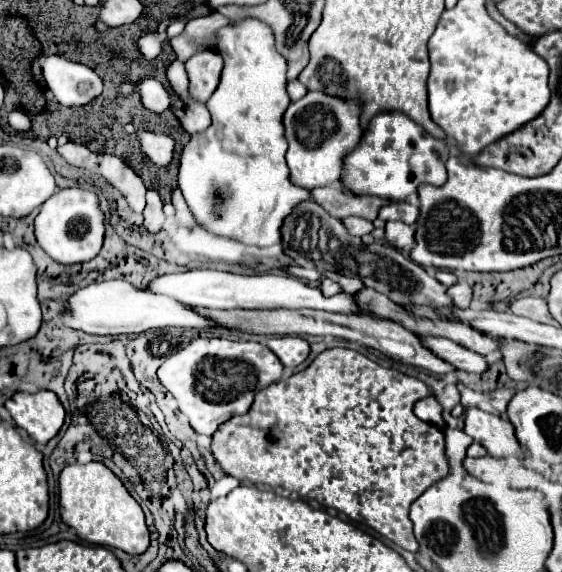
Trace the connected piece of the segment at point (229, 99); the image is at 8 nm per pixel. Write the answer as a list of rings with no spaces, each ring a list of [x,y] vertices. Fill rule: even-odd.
[[[242,19],[230,27],[220,29],[216,51],[224,59],[224,71],[218,89],[208,99],[212,125],[202,133],[192,135],[186,143],[180,155],[178,187],[182,189],[194,219],[206,231],[218,237],[240,241],[244,245],[270,247],[282,241],[280,227],[292,209],[298,203],[310,199],[308,189],[290,181],[288,165],[284,159],[288,141],[284,135],[282,117],[290,105],[290,97],[286,93],[286,59],[274,47],[272,29],[268,29],[268,25],[258,19]],[[220,189],[224,189],[224,201],[220,201],[220,205],[212,205],[212,197],[216,197]]]

